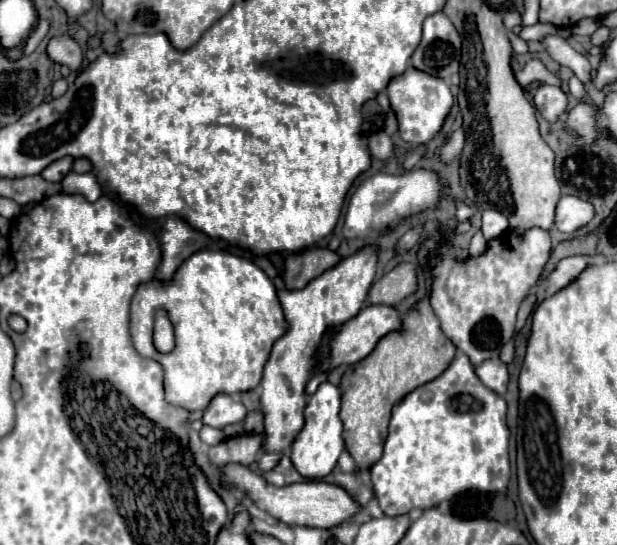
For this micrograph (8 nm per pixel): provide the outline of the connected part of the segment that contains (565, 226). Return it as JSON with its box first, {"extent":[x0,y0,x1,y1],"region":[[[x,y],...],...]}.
{"extent":[556,196,594,234],"region":[[[564,196],[556,208],[556,228],[574,234],[594,220],[594,206],[576,196]]]}

